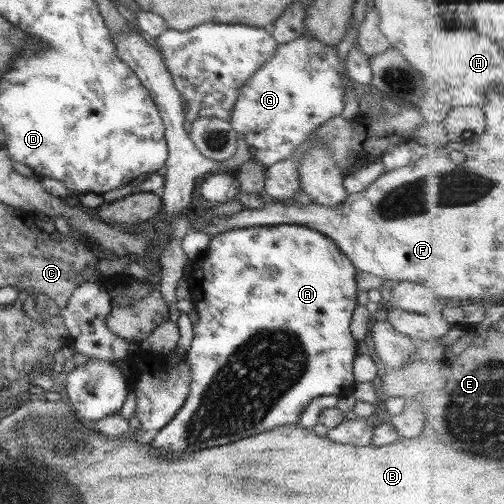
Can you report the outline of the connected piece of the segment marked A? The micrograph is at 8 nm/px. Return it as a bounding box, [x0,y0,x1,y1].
[149,224,357,456]

